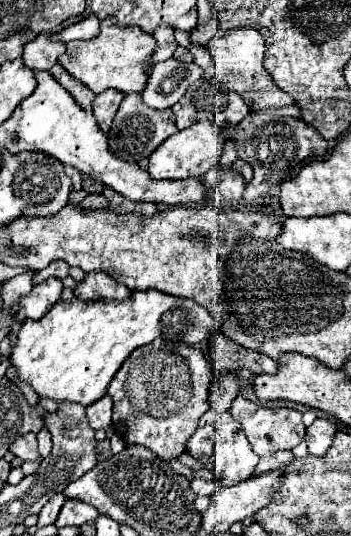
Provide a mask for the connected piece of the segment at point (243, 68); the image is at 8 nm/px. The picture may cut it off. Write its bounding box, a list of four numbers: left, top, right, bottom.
[207,28,295,110]

